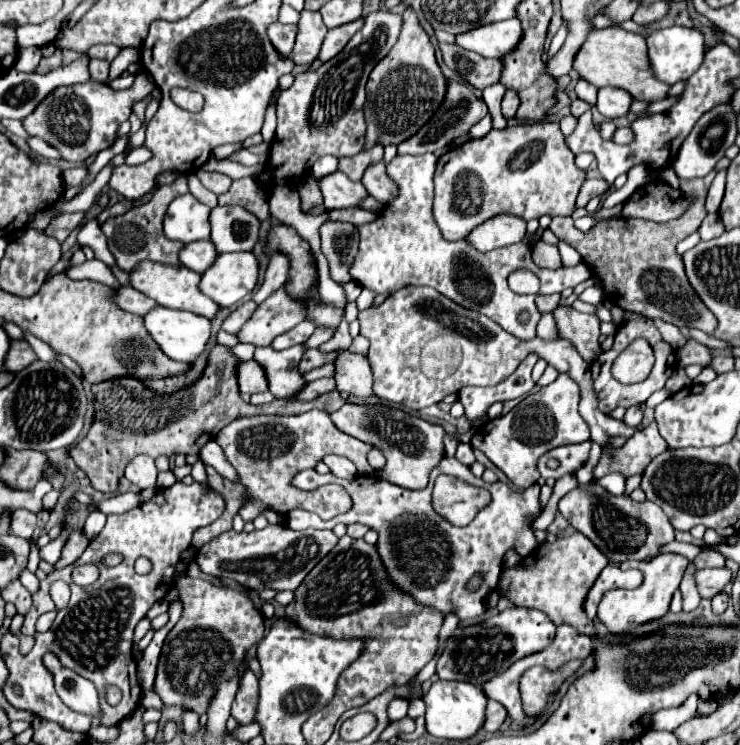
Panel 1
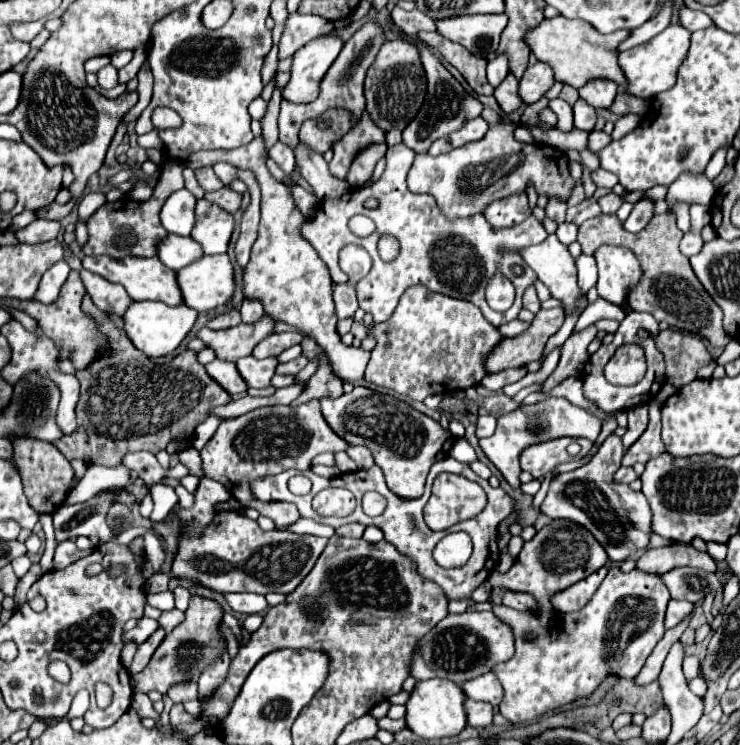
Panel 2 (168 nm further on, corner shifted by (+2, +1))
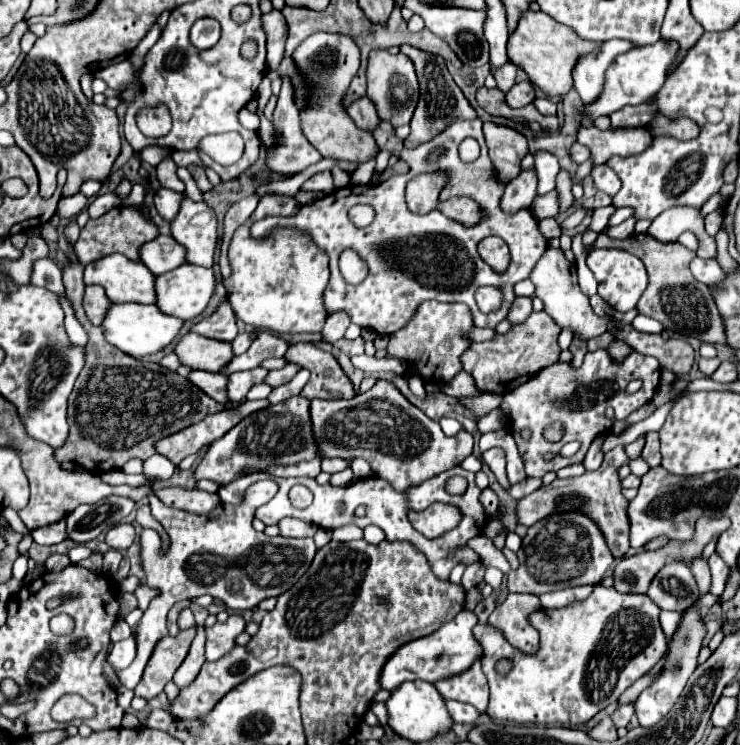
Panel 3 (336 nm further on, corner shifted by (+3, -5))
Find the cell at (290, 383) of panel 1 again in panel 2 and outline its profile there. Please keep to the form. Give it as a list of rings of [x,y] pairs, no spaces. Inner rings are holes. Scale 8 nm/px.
[[[248,355],[248,357],[238,359],[236,367],[238,367],[240,375],[244,377],[244,381],[248,383],[248,387],[262,389],[262,387],[270,387],[270,381],[278,367],[278,359],[276,357],[256,359],[254,355]]]

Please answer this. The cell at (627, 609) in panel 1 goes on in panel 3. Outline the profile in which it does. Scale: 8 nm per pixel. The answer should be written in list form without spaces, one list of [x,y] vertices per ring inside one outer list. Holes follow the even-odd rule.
[[[597,585],[597,587],[593,587],[593,593],[587,597],[587,599],[583,599],[583,601],[573,601],[571,605],[567,605],[567,607],[563,607],[563,609],[539,609],[537,613],[531,613],[529,615],[529,623],[539,631],[539,635],[541,635],[541,639],[539,639],[539,649],[535,651],[535,653],[523,653],[523,651],[519,651],[519,649],[515,649],[515,647],[511,647],[507,641],[505,641],[505,637],[493,637],[493,629],[491,627],[483,627],[479,633],[477,633],[477,627],[473,629],[473,633],[475,633],[475,637],[479,637],[481,639],[481,645],[483,645],[483,673],[485,673],[485,677],[487,677],[487,683],[489,683],[489,705],[487,705],[487,715],[491,717],[491,719],[499,719],[499,721],[513,721],[513,723],[523,723],[523,725],[529,725],[529,723],[537,723],[537,725],[541,725],[541,723],[571,723],[571,725],[581,725],[581,723],[587,723],[591,717],[595,717],[601,709],[605,709],[607,705],[611,705],[611,703],[615,703],[617,699],[619,699],[619,695],[629,687],[629,685],[633,685],[639,677],[643,677],[645,673],[649,673],[649,669],[653,669],[661,659],[663,659],[663,655],[665,655],[665,651],[667,651],[667,639],[665,639],[665,635],[663,635],[663,631],[661,631],[661,625],[659,625],[659,607],[647,597],[647,595],[633,595],[633,593],[627,593],[627,595],[623,595],[623,593],[617,593],[613,587],[601,587],[601,585]],[[499,659],[509,659],[513,665],[511,665],[511,671],[507,673],[507,675],[499,675],[497,673],[497,669],[495,669],[495,665],[497,665],[497,661]]]

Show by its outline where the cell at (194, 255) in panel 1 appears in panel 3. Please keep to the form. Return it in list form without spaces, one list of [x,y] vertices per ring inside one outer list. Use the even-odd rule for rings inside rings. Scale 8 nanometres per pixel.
[[[159,235],[153,241],[141,245],[139,259],[153,275],[161,275],[185,263],[185,249],[181,249],[173,237]]]

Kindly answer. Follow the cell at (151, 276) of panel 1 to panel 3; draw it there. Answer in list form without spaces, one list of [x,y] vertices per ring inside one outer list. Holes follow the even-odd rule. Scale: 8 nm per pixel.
[[[109,255],[101,261],[93,261],[85,267],[85,285],[101,285],[111,303],[153,303],[155,301],[155,277],[151,271],[139,263],[131,261],[125,255]]]

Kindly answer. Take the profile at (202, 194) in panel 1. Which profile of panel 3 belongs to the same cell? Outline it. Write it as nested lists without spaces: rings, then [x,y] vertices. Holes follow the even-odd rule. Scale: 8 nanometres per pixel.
[[[179,167],[177,173],[179,173],[181,181],[185,183],[185,195],[187,195],[189,199],[193,199],[193,201],[203,201],[203,193],[201,193],[199,187],[195,185],[195,179],[193,179],[191,173],[187,171],[187,167]]]

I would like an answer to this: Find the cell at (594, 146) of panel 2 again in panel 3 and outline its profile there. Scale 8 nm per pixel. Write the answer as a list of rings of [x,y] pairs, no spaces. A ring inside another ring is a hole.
[[[575,143],[575,145],[569,149],[569,153],[571,153],[571,161],[577,163],[577,165],[581,165],[583,161],[589,159],[589,149],[585,149],[585,147],[579,145],[579,143]]]

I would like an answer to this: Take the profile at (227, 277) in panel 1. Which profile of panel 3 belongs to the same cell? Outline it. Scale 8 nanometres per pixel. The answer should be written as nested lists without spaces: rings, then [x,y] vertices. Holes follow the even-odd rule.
[[[183,263],[181,267],[155,277],[157,301],[161,313],[179,317],[183,321],[195,319],[207,307],[213,289],[213,269]]]

